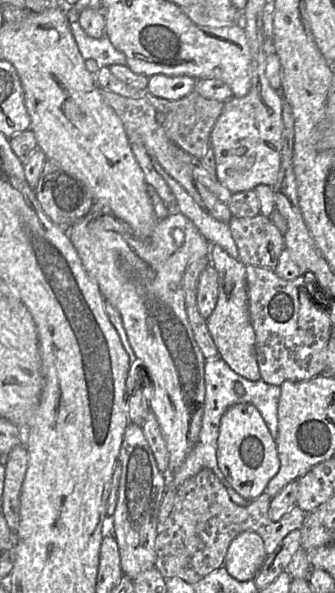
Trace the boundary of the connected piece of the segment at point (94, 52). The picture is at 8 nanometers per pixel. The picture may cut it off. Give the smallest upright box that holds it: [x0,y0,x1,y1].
[70,19,126,67]

